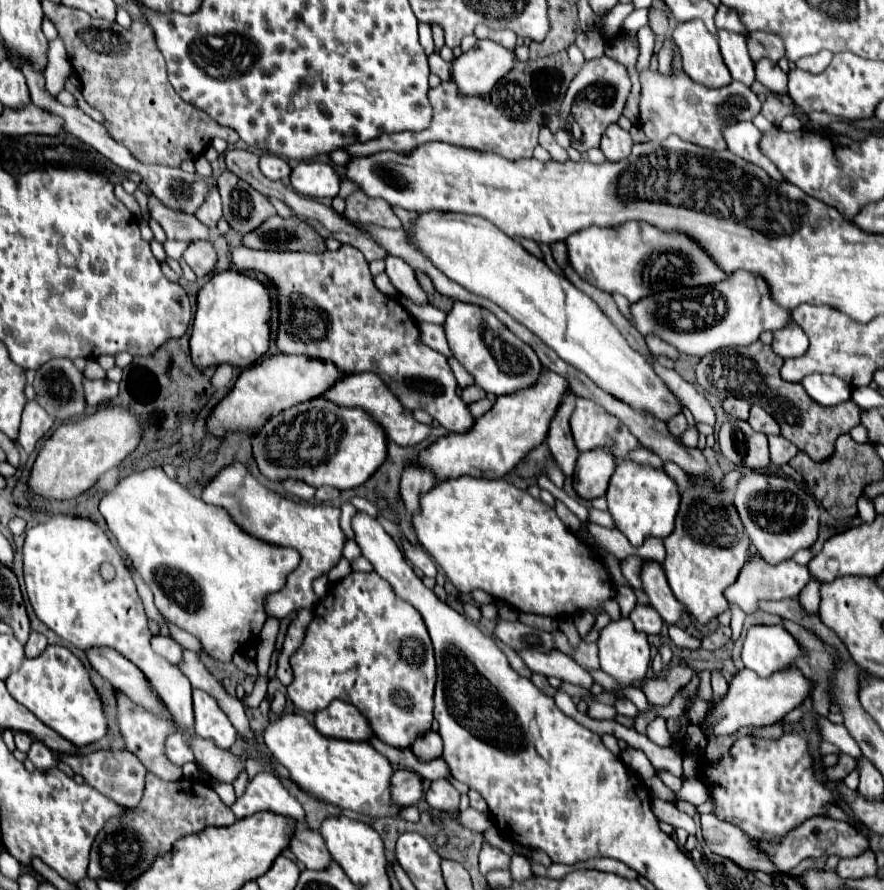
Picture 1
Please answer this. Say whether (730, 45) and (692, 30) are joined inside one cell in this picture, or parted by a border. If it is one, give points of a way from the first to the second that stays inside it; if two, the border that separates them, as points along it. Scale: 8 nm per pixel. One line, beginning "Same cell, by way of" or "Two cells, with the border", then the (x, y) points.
Two cells, with the border (716, 34), (722, 58), (734, 80)

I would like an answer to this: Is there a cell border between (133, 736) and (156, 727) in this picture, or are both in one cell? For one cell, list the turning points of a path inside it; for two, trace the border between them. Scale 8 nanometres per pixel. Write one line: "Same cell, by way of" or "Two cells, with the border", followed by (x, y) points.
Same cell, by way of (144, 735)

